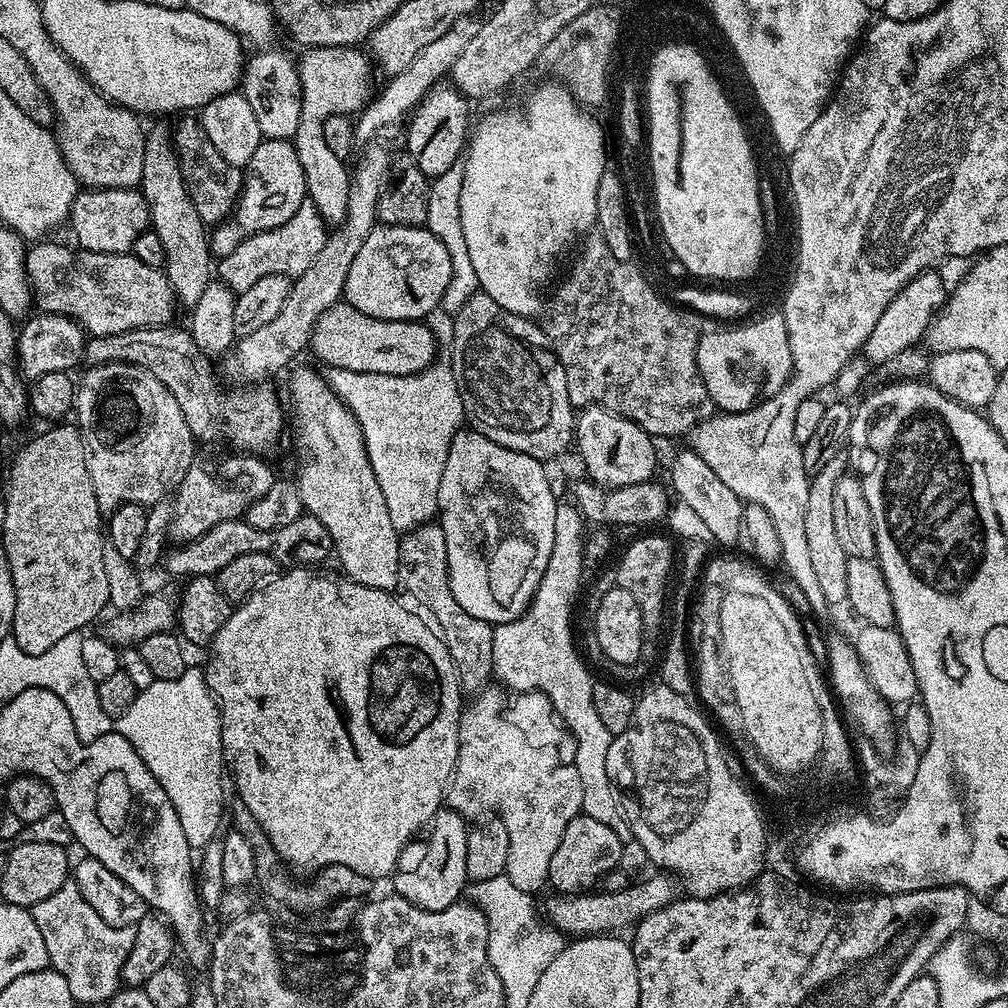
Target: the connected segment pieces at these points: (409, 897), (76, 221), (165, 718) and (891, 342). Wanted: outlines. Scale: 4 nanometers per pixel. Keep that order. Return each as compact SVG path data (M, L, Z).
M438 811L436 819L431 821L427 829L428 845L425 846L420 861L409 872L397 874L395 895L431 912L446 910L446 906L457 903L465 895L466 885L469 883L466 874L466 842L469 828L469 821L459 812Z
M89 188L77 191L70 225L76 235L75 243L85 252L105 252L106 254L128 254L132 243L149 231L151 212L143 192L134 188Z
M189 666L177 680L156 680L149 688L139 689L136 693L136 701L126 710L126 714L119 717L118 730L130 741L130 743L140 751L140 756L146 762L146 766L158 778L162 790L174 802L174 810L178 814L178 822L182 822L182 830L186 834L186 842L193 850L203 850L206 845L213 843L217 839L216 831L220 828L220 819L226 816L226 800L224 804L224 772L226 776L226 757L222 746L222 726L220 725L220 705L204 677L203 671L199 667Z
M929 270L915 276L888 304L881 318L870 332L870 338L862 349L871 365L881 364L890 358L917 345L927 333L934 317L947 300L948 289L941 280L939 271Z

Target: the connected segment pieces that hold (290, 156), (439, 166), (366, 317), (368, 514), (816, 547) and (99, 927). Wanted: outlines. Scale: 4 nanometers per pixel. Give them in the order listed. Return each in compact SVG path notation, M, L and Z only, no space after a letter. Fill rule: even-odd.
M261 139L258 150L254 150L254 158L250 158L246 166L244 188L236 201L234 218L211 229L210 247L213 257L230 254L230 250L234 250L242 238L259 232L271 232L272 229L282 226L282 222L290 222L307 195L308 187L300 165L297 145L292 140Z
M442 87L432 88L407 121L407 124L409 123L407 155L411 156L412 161L418 166L418 170L422 170L422 174L429 178L445 174L450 166L460 162L470 140L469 97L456 91L455 87Z
M341 302L316 320L310 348L331 369L342 368L387 376L417 376L437 359L438 341L427 323L370 318L370 314L362 314L362 310Z
M312 368L291 369L292 408L290 404L290 420L296 423L296 456L300 459L300 476L298 487L304 503L304 512L318 518L332 539L334 556L340 559L343 575L358 582L362 586L370 586L374 590L392 592L399 585L398 566L400 565L400 538L394 522L390 522L390 510L386 506L386 498L382 494L382 486L378 486L378 478L370 466L370 458L366 454L364 432L358 426L354 414L344 401L338 398L336 391L329 386L323 375L319 376Z
M837 454L820 472L811 477L808 489L810 499L806 502L806 542L808 543L810 559L816 572L818 587L826 598L829 606L843 605L848 599L846 594L846 562L848 555L842 550L842 542L834 530L834 486L840 476L845 475L846 460Z
M74 882L54 890L50 898L42 898L42 902L35 904L30 911L46 941L49 965L52 971L66 978L73 1001L77 1005L107 1005L110 997L122 987L120 975L134 942L133 929L115 928L110 922L102 922L98 910L82 898L82 890L78 890Z

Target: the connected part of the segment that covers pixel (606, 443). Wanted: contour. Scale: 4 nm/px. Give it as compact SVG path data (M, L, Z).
M585 408L575 417L574 420L574 444L580 447L580 456L588 467L587 479L603 486L605 489L621 488L622 486L634 486L647 480L652 480L656 472L656 448L653 437L643 432L640 425L609 408Z

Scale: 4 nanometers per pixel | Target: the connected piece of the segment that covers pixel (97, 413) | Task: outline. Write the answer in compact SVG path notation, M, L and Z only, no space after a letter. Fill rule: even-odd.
M97 364L89 367L87 371L88 373L76 384L74 420L80 429L81 436L84 437L84 447L88 450L88 469L90 478L94 482L94 494L98 498L101 513L111 514L115 508L121 508L124 504L151 506L163 501L168 496L167 492L172 494L177 491L182 478L186 478L186 470L190 470L193 460L198 456L198 452L196 452L198 441L186 422L186 414L182 414L182 406L178 406L178 398L174 398L174 394L170 394L170 390L166 386L162 386L162 382L158 382L158 378L154 378L154 374L150 374L137 364Z

